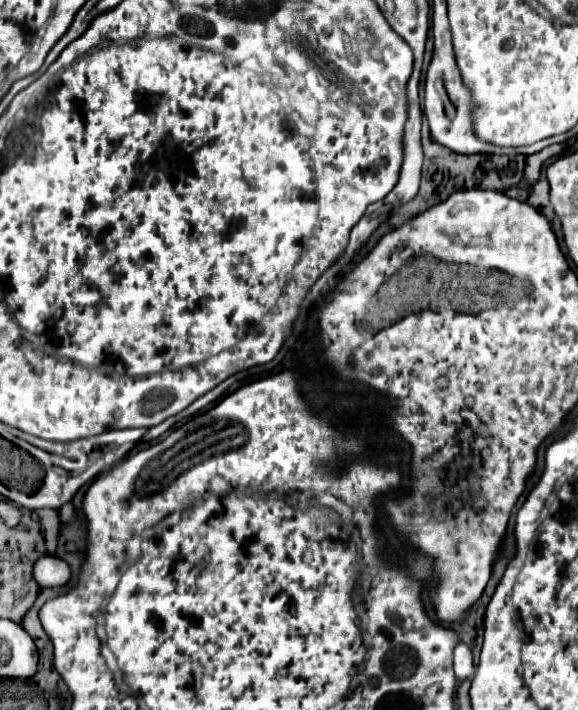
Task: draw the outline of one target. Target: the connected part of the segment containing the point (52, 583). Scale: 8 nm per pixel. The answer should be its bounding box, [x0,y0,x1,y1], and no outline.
[33,556,71,588]

